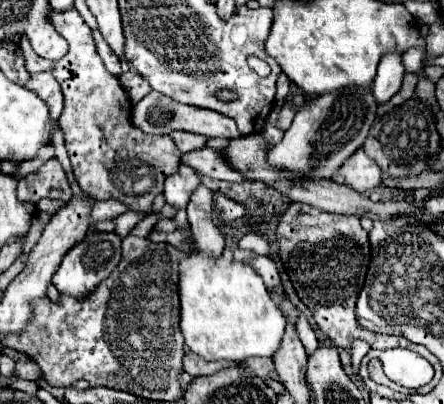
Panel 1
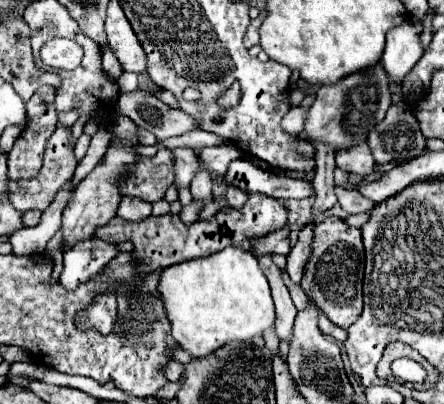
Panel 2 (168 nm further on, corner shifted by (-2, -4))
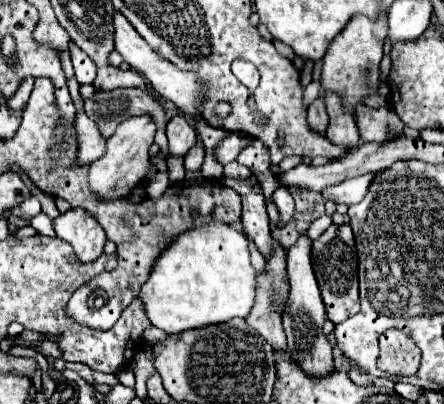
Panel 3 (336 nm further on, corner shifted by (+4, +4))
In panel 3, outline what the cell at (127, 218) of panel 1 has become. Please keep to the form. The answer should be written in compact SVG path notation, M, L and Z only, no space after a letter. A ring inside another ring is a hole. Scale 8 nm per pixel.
M158 172L154 178L148 180L146 194L148 194L150 198L160 198L168 186L170 186L170 182L168 182L168 174L166 174L166 172Z

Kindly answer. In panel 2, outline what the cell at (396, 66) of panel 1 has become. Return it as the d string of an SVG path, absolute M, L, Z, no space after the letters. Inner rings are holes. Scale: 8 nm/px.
M406 22L388 32L384 56L380 62L390 80L402 82L410 74L414 64L420 60L422 56L420 32L422 32L420 22Z

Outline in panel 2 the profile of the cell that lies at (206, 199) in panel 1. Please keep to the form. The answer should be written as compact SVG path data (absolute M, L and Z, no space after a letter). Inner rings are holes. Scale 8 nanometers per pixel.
M198 170L198 174L194 176L194 180L190 184L190 192L202 208L206 208L214 202L214 198L212 198L212 178L210 178L208 170Z

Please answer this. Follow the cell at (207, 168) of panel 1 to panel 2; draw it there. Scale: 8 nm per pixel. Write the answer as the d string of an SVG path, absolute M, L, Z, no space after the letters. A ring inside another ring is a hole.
M244 158L230 162L224 174L224 182L240 188L246 194L260 192L272 198L282 198L282 200L306 198L312 194L312 186L306 180L276 176L272 172L256 168L250 160L244 160Z

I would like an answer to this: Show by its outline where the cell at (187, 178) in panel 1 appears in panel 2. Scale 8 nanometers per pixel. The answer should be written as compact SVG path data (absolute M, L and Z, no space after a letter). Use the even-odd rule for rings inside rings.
M190 148L174 150L174 174L176 174L174 186L178 190L188 188L198 170L200 170L200 162L198 162L198 156L194 150L190 150Z

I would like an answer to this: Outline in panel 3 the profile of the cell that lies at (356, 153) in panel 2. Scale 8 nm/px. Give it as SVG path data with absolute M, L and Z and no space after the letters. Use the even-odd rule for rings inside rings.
M324 96L326 108L330 114L326 138L330 138L332 144L340 144L346 148L358 148L360 136L356 128L354 116L346 116L346 112L338 112L338 98L336 96Z

